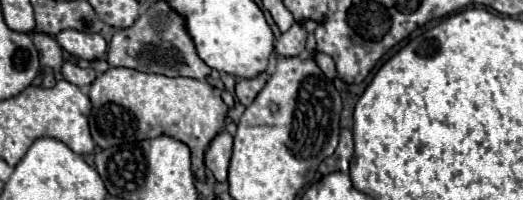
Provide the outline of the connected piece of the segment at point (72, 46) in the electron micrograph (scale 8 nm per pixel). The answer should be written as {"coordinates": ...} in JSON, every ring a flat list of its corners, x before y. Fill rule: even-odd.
{"coordinates":[[63,29,57,33,59,45,79,59,99,59,107,51,107,43,99,33,81,33,77,29]]}

